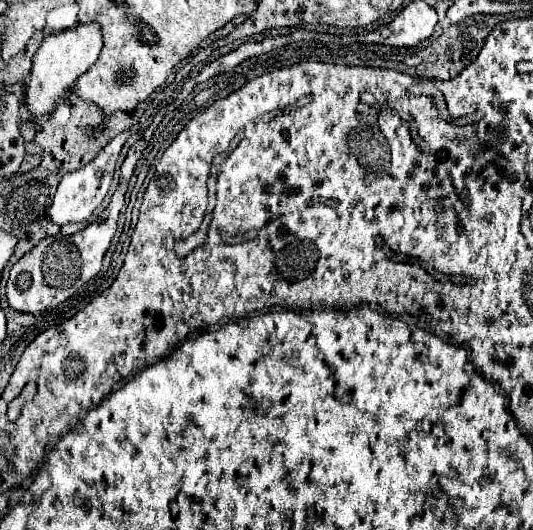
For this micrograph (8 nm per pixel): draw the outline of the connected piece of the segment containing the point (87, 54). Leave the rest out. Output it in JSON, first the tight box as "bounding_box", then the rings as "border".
{"bounding_box":[26,23,102,117],"border":[[[96,23],[78,25],[74,29],[66,29],[56,35],[46,37],[34,55],[32,71],[26,83],[26,109],[30,111],[30,115],[42,117],[50,113],[56,101],[70,93],[72,83],[84,71],[88,71],[92,63],[96,63],[100,51],[102,51],[102,29],[96,27]]]}

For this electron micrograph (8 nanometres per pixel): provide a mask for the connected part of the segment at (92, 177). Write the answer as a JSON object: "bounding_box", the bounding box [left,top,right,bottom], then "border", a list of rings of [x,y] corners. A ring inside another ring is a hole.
{"bounding_box":[50,131,130,225],"border":[[[124,131],[124,133],[116,135],[112,139],[112,143],[108,143],[108,147],[104,147],[104,151],[100,151],[100,155],[92,163],[88,163],[86,167],[82,167],[78,171],[72,171],[72,173],[62,177],[62,181],[58,185],[58,191],[56,191],[56,197],[52,201],[52,207],[50,207],[50,219],[56,225],[84,223],[98,209],[98,205],[104,201],[104,197],[106,197],[108,189],[110,189],[120,149],[122,149],[122,145],[124,145],[124,141],[128,137],[130,137],[130,131]]]}

